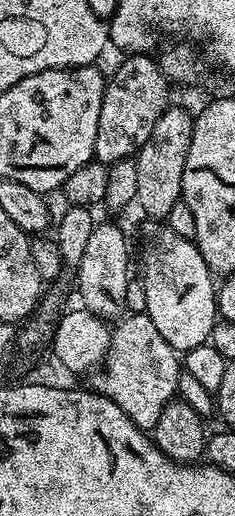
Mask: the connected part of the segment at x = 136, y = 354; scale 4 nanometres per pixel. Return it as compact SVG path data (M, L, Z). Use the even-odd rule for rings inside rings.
M129 313L112 328L109 351L100 369L88 376L88 386L99 395L106 395L142 431L152 432L159 415L178 394L179 375L183 370L179 353L163 341L151 317L144 313Z

